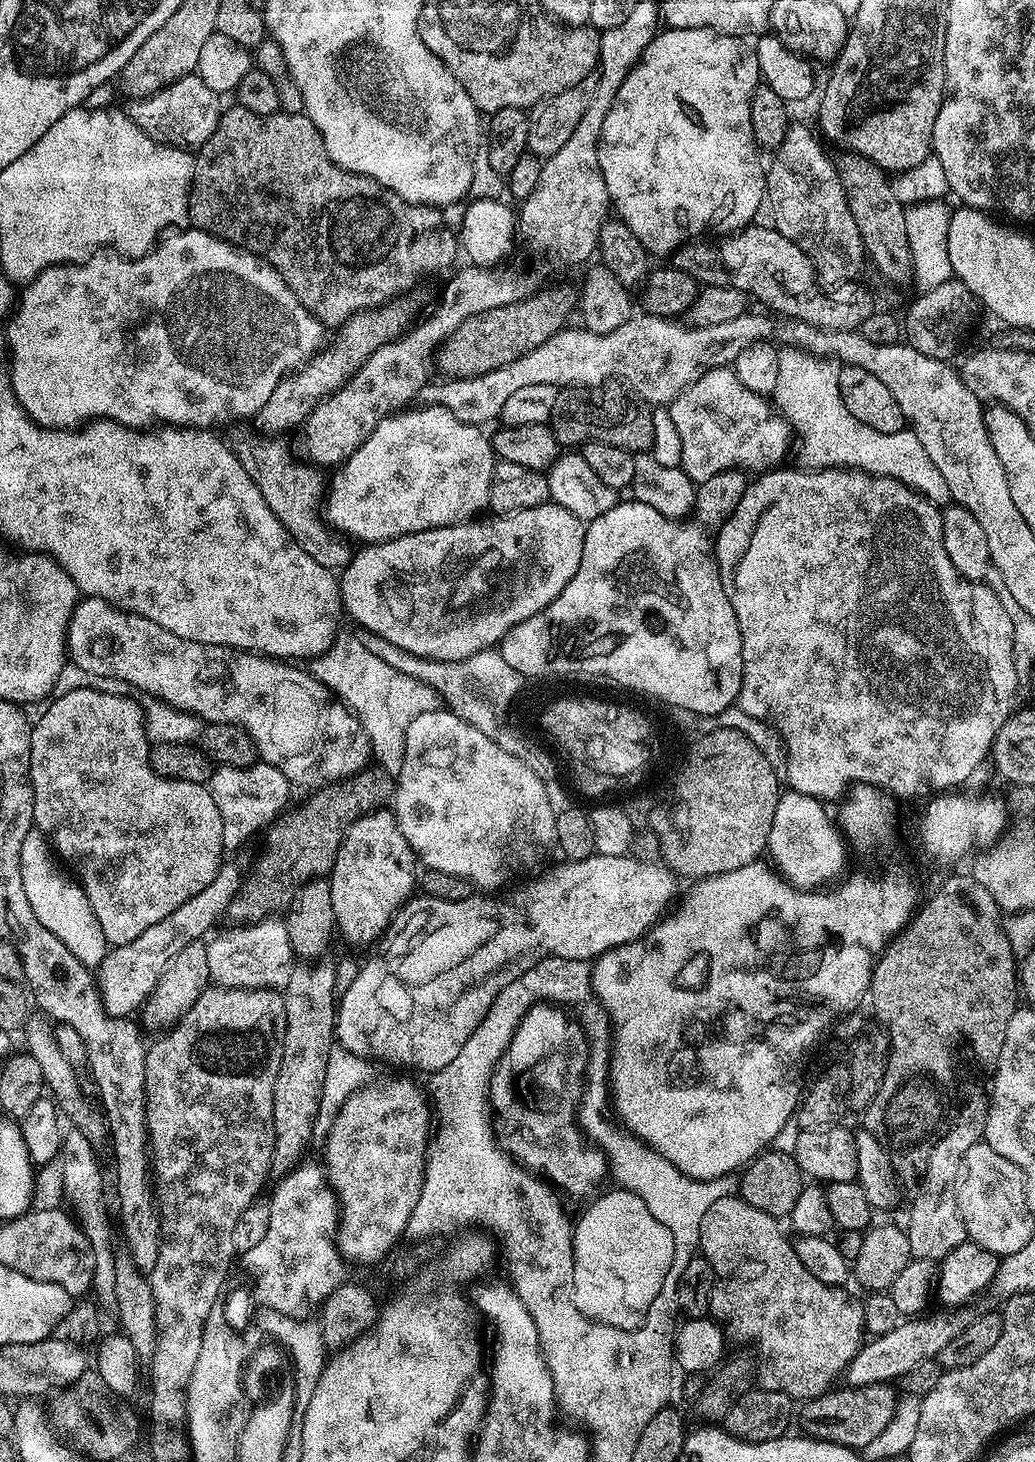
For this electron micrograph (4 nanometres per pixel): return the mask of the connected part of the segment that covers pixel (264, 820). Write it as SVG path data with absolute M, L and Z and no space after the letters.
M257 762L248 768L219 765L206 785L208 793L222 814L222 842L225 849L240 848L251 836L256 836L288 804L290 785L286 774L274 766Z

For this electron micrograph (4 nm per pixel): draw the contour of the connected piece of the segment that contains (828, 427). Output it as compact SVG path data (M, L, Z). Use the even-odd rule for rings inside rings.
M786 350L780 352L780 361L778 362L778 382L775 383L774 389L770 391L771 399L774 401L774 408L780 416L783 417L783 421L787 424L788 428L794 433L794 454L796 450L796 456L800 461L798 461L799 467L804 470L821 470L824 468L834 468L840 464L841 461L851 462L853 464L861 464L865 466L871 466L876 470L883 470L886 472L891 472L893 476L897 476L902 480L907 481L912 484L913 487L920 489L921 491L932 494L933 491L937 491L938 483L936 481L936 475L934 470L930 468L930 462L926 462L926 458L922 456L918 450L918 446L903 432L900 430L893 430L891 432L867 432L866 430L854 426L854 422L850 422L850 418L846 418L846 414L839 409L838 399L837 399L837 371L838 363L833 362L828 358L819 358L811 353L804 350L795 350L796 352L786 352Z

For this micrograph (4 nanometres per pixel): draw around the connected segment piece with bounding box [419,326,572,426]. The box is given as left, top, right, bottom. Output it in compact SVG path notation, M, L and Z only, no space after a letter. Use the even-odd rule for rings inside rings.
M572 326L565 327L564 331L546 338L542 346L530 350L530 354L522 354L514 362L506 366L498 366L498 370L490 370L481 376L471 376L465 380L455 378L445 379L445 384L430 382L420 391L419 399L425 405L445 408L467 424L485 426L491 420L495 421L499 417L502 406L518 390L523 390L526 386L546 386L556 376L564 376L564 381L572 386L572 368L556 368L560 360L568 360L568 348L572 348Z

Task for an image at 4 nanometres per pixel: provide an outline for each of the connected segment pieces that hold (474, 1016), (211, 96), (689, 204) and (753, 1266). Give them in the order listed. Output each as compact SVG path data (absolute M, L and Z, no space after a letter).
M597 854L585 860L568 860L563 862L564 864L558 865L557 868L550 869L549 872L541 871L539 873L541 876L537 880L528 880L521 888L514 889L509 894L508 900L503 900L500 894L473 894L462 902L446 902L442 898L423 894L409 900L392 919L391 931L386 936L388 945L385 946L384 952L388 955L388 960L392 965L387 968L384 965L383 954L374 953L361 966L360 973L349 982L348 989L345 992L343 989L342 995L339 997L336 1010L336 1040L339 1047L350 1050L350 1054L356 1054L361 1059L375 1062L377 1065L379 1065L378 1063L393 1064L396 1068L413 1068L414 1071L425 1072L425 1074L442 1070L442 1066L450 1066L450 1062L454 1062L454 1058L458 1058L462 1046L466 1046L470 1034L474 1034L474 1030L478 1030L478 1026L482 1022L482 1018L486 1018L490 1006L494 1006L494 998L498 998L498 994L502 994L502 990L506 990L506 986L510 986L510 982L522 978L522 974L526 974L526 970L538 966L538 962L542 962L542 958L557 956L558 958L574 958L575 960L592 962L603 952L608 952L623 944L630 944L660 924L662 917L669 911L669 909L667 910L668 903L676 896L677 877L672 869L663 863L647 864L646 861L635 860L634 857L635 855L632 854L626 856Z
M198 75L183 76L170 86L158 90L153 96L141 96L127 101L128 116L150 138L159 144L169 144L171 148L198 150L214 134L222 111L221 97Z
M669 28L657 31L656 37L646 46L638 63L626 74L626 78L618 86L618 94L606 114L606 122L602 122L602 134L595 147L596 161L600 167L600 173L606 184L608 199L611 207L620 217L619 223L626 227L638 238L646 252L653 257L664 256L676 251L681 244L687 244L693 238L703 237L704 232L720 232L719 234L731 234L739 229L747 228L759 210L760 204L765 203L765 169L760 168L756 161L758 145L754 138L754 130L750 126L750 102L754 90L761 84L758 58L751 47L748 48L739 36L727 36L721 32L715 32L709 28Z
M722 1194L710 1210L702 1218L700 1227L700 1247L699 1251L710 1262L710 1266L716 1275L716 1281L712 1287L712 1297L710 1298L710 1316L723 1329L729 1337L731 1335L736 1340L749 1340L750 1343L756 1344L755 1351L758 1353L758 1384L759 1387L766 1390L774 1390L786 1394L793 1402L807 1402L815 1400L817 1396L823 1396L835 1385L835 1380L842 1379L848 1372L855 1367L860 1361L860 1355L863 1354L870 1344L870 1335L866 1328L866 1321L863 1314L864 1305L859 1296L852 1291L847 1283L828 1286L824 1282L814 1278L806 1266L799 1261L796 1253L796 1245L792 1240L788 1241L784 1237L784 1232L780 1229L781 1221L775 1216L766 1214L754 1206L750 1206L745 1200L741 1200L739 1195Z

